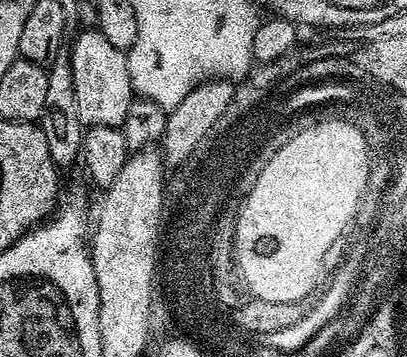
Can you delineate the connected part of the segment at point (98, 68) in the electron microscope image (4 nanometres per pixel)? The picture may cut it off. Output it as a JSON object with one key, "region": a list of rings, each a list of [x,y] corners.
{"region":[[[84,28],[76,33],[70,42],[77,115],[87,127],[122,126],[125,115],[129,115],[129,107],[133,100],[131,69],[127,65],[127,53],[113,47],[113,43],[109,43],[109,39],[105,39],[105,35],[101,35],[98,28],[90,28]]]}

